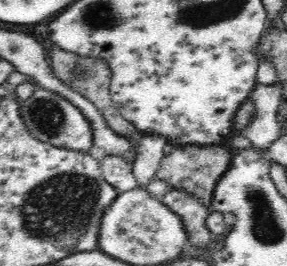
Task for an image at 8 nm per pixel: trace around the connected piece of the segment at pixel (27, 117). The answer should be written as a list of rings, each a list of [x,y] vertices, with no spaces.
[[[35,87],[32,96],[22,100],[20,112],[30,134],[46,144],[58,149],[84,152],[90,150],[94,144],[91,122],[88,122],[82,110],[57,92]]]

